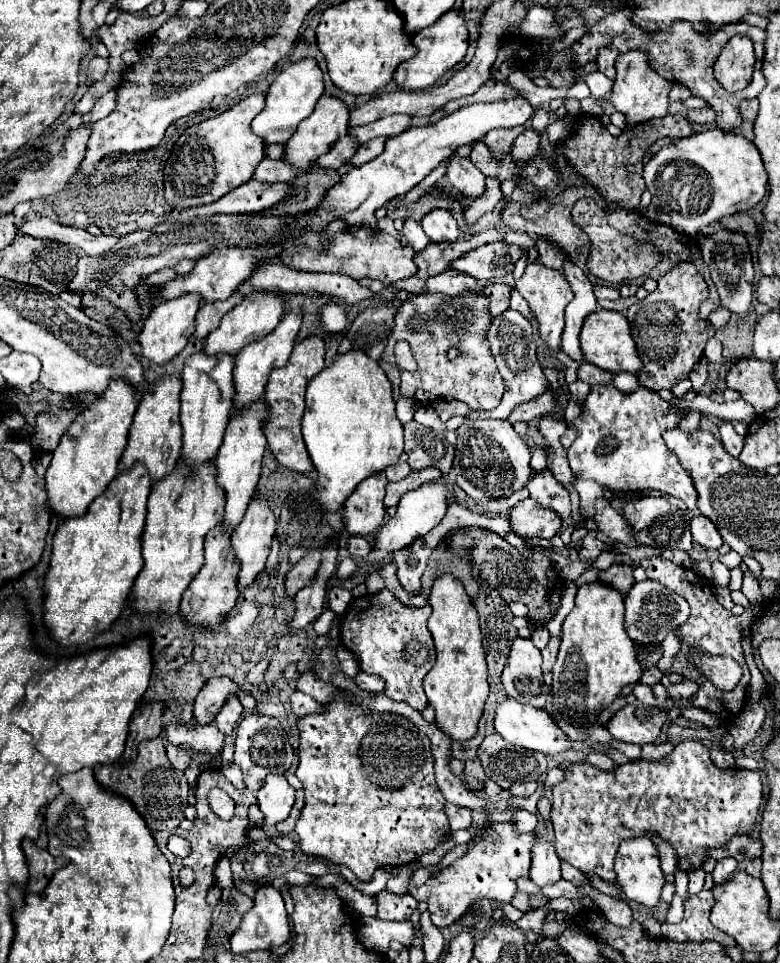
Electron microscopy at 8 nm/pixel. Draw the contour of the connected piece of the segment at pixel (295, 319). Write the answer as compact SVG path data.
M292 307L284 315L284 319L276 327L276 331L268 333L268 337L258 339L256 343L250 343L248 347L244 347L244 351L240 351L240 355L236 355L236 367L234 367L236 397L234 397L234 405L242 407L242 405L250 405L256 399L260 399L260 395L264 393L264 387L268 383L268 375L276 367L284 367L288 363L288 357L290 357L290 353L294 349L294 339L298 335L300 327L302 327L302 309L300 307Z

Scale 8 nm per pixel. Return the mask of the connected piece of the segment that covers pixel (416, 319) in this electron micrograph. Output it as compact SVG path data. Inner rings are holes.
M430 291L408 295L396 311L396 325L388 337L386 351L382 353L384 361L396 363L396 341L404 339L412 347L418 369L414 373L400 371L400 395L412 397L422 405L430 405L430 401L438 397L448 397L466 403L472 411L494 409L502 399L504 381L488 347L488 323L492 323L492 315L484 293L480 293L480 303L474 303L474 291L464 291L464 295L436 295ZM450 347L456 347L460 353L452 360L446 355Z

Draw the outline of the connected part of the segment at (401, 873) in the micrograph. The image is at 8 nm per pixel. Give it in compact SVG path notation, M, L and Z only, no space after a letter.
M418 863L398 869L398 875L396 875L396 877L392 877L392 879L388 881L388 885L386 885L386 889L384 889L384 891L394 893L394 895L398 895L398 897L406 895L406 893L408 893L410 879L412 879L412 875L414 875L414 871L416 871L416 869L418 869Z

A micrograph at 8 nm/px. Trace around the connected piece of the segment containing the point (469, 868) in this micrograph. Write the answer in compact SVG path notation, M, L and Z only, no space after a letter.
M510 821L476 829L476 835L482 839L478 843L472 843L470 851L464 857L456 859L436 877L430 877L424 885L410 889L410 895L416 901L428 903L430 919L436 927L448 927L450 923L460 919L468 911L468 907L474 909L478 897L510 903L512 893L516 891L516 879L528 877L532 863L530 851L536 841L536 833L520 833Z

